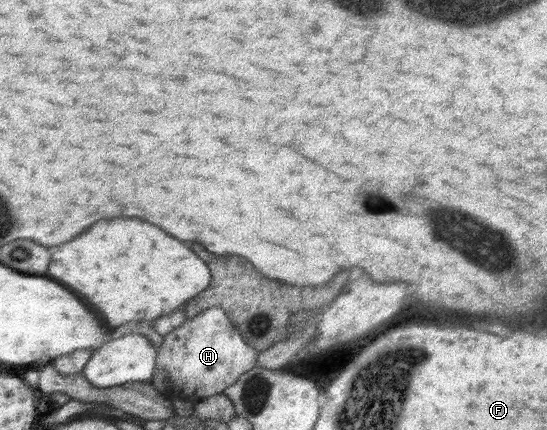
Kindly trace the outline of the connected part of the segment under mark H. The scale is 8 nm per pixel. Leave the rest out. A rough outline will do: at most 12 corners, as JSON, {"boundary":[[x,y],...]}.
{"boundary":[[225,309],[163,336],[156,373],[198,399],[256,366]]}

